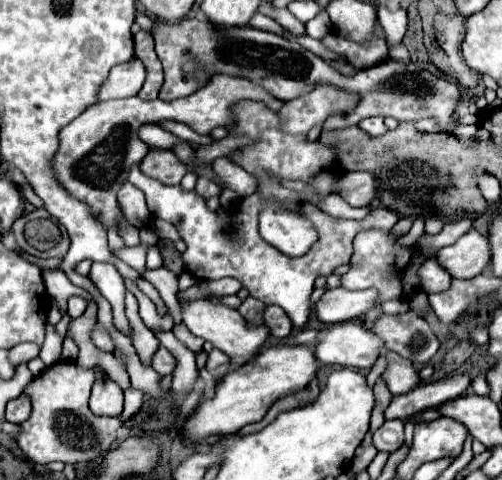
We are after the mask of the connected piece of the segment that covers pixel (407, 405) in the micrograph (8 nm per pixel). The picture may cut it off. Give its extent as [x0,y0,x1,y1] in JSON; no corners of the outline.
[384,375,470,419]

